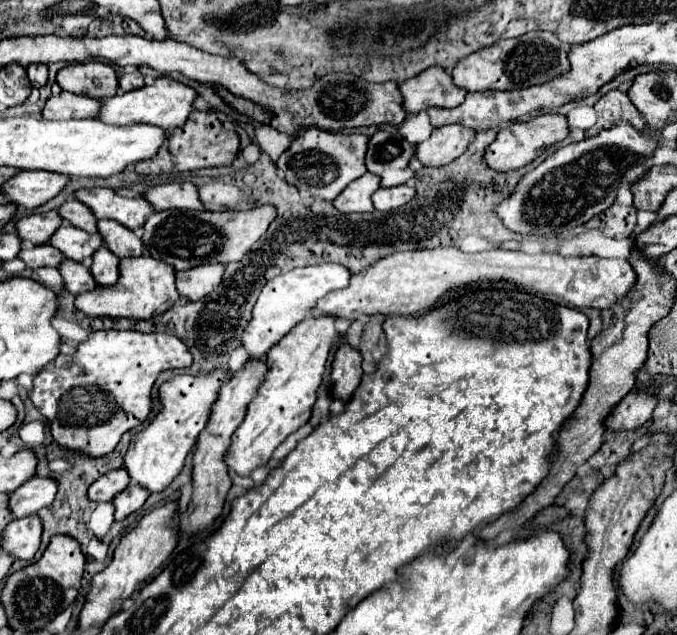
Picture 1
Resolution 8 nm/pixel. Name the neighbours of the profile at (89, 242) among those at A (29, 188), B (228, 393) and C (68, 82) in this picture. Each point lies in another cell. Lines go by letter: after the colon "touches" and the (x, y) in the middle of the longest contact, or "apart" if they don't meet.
A: apart
B: apart
C: apart

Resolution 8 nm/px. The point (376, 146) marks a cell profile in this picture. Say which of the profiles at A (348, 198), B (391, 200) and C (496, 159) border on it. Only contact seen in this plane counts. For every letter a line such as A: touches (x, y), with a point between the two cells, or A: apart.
A: touches (377, 175)
B: touches (396, 185)
C: apart

